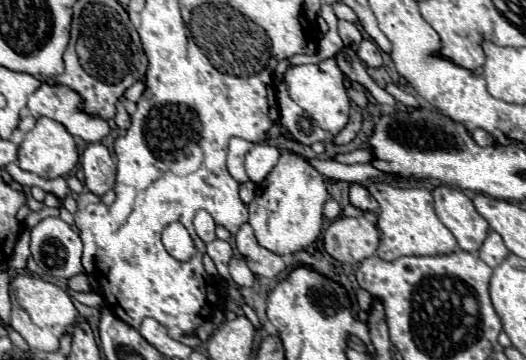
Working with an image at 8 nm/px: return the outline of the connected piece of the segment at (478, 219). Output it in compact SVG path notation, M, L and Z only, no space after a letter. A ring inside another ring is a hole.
M438 186L434 192L434 206L440 222L454 234L464 252L478 252L488 236L488 222L476 212L472 200L456 188Z

